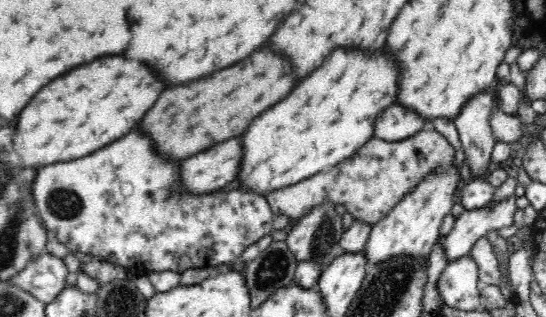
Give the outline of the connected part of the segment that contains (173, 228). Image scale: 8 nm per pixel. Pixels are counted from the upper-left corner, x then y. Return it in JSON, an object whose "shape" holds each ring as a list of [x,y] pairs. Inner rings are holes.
{"shape":[[[130,131],[128,135],[124,135],[122,139],[106,145],[104,149],[76,159],[76,161],[68,161],[68,163],[56,163],[50,167],[44,167],[38,171],[36,181],[32,185],[32,195],[35,199],[38,212],[42,223],[46,227],[51,236],[56,237],[58,241],[66,246],[69,251],[81,252],[86,255],[104,258],[106,261],[117,263],[129,271],[132,276],[144,276],[150,272],[172,271],[178,274],[184,274],[191,268],[200,267],[220,267],[220,265],[233,265],[240,259],[242,253],[250,245],[260,241],[266,235],[270,235],[273,229],[273,213],[270,204],[264,195],[258,195],[251,189],[238,188],[233,184],[228,185],[226,188],[216,189],[212,193],[204,193],[204,195],[194,195],[181,191],[179,187],[179,169],[178,165],[170,163],[170,161],[162,161],[156,151],[152,149],[150,139],[142,137],[138,131]]]}

